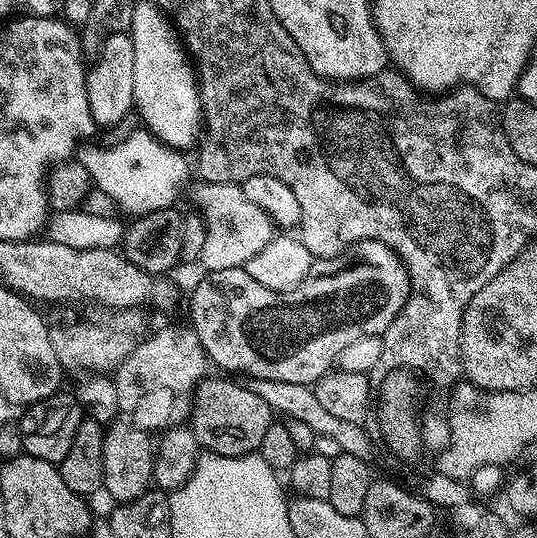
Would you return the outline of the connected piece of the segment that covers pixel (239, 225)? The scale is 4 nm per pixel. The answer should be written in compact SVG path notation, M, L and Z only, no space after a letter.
M194 181L187 198L197 205L205 235L201 238L201 262L206 271L244 266L245 262L275 237L275 227L268 216L243 196L240 185L232 182Z

